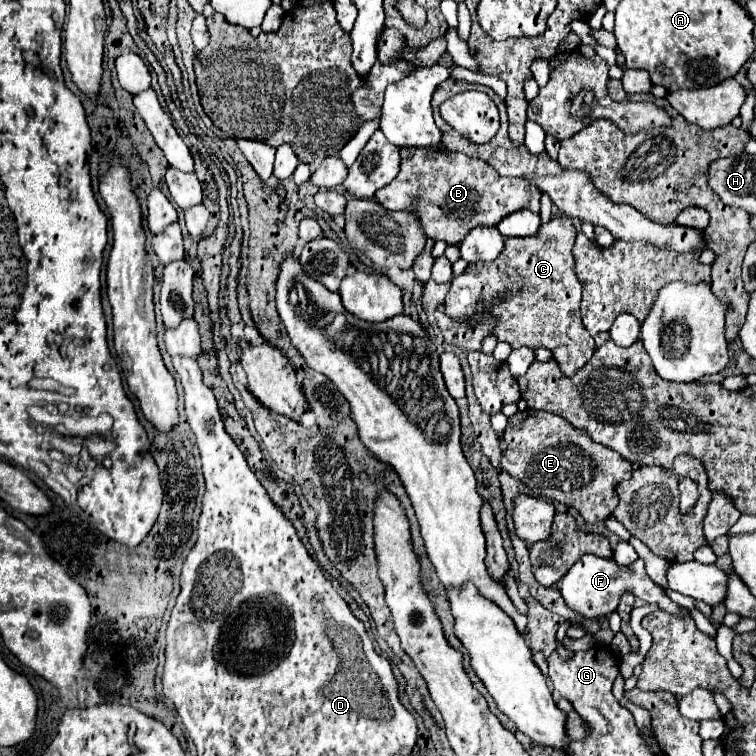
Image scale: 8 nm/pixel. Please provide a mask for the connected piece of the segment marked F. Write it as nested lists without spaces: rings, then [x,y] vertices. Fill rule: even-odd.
[[[584,554],[570,570],[568,574],[562,578],[562,584],[560,584],[560,592],[562,592],[562,598],[566,602],[566,606],[574,612],[578,612],[580,616],[584,616],[586,620],[598,620],[598,618],[604,618],[608,614],[612,614],[620,602],[620,596],[624,592],[632,592],[634,596],[638,596],[640,600],[648,602],[648,604],[656,604],[660,610],[672,614],[672,616],[678,616],[678,618],[684,618],[684,616],[690,616],[688,610],[682,610],[678,604],[674,604],[666,594],[664,590],[660,590],[646,574],[644,570],[644,562],[642,560],[636,560],[632,566],[624,568],[620,564],[616,564],[614,560],[606,560],[606,558],[600,558],[600,556],[592,556],[592,554]]]

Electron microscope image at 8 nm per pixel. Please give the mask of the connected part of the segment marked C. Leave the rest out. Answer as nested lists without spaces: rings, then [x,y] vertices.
[[[568,216],[552,218],[550,222],[542,224],[534,236],[506,238],[504,250],[494,262],[490,264],[474,262],[464,270],[464,274],[452,278],[452,286],[444,300],[444,314],[466,326],[476,326],[480,316],[476,314],[476,306],[478,300],[482,300],[490,316],[496,320],[492,334],[498,338],[498,342],[508,342],[512,348],[522,348],[522,346],[548,348],[554,360],[560,364],[562,374],[566,378],[574,376],[576,370],[580,370],[584,364],[590,362],[596,350],[592,336],[586,334],[580,320],[582,284],[574,274],[574,254],[572,254],[574,238],[576,238],[576,228],[572,226],[572,220]]]

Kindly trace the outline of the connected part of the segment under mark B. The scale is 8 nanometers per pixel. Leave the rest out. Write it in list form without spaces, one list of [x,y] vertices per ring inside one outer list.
[[[442,144],[430,148],[402,148],[402,162],[398,176],[380,188],[374,196],[388,210],[416,210],[420,212],[422,228],[428,238],[444,240],[458,246],[466,234],[476,226],[496,226],[504,216],[528,208],[532,198],[532,212],[540,212],[542,192],[528,184],[528,180],[504,178],[490,164],[470,158],[460,152],[450,152]]]

